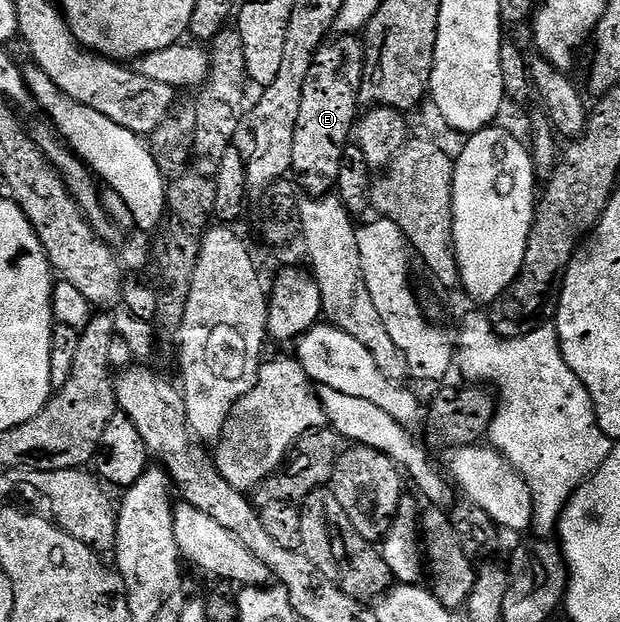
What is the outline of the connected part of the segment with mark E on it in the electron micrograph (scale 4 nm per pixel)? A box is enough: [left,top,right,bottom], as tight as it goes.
[291,35,365,199]

